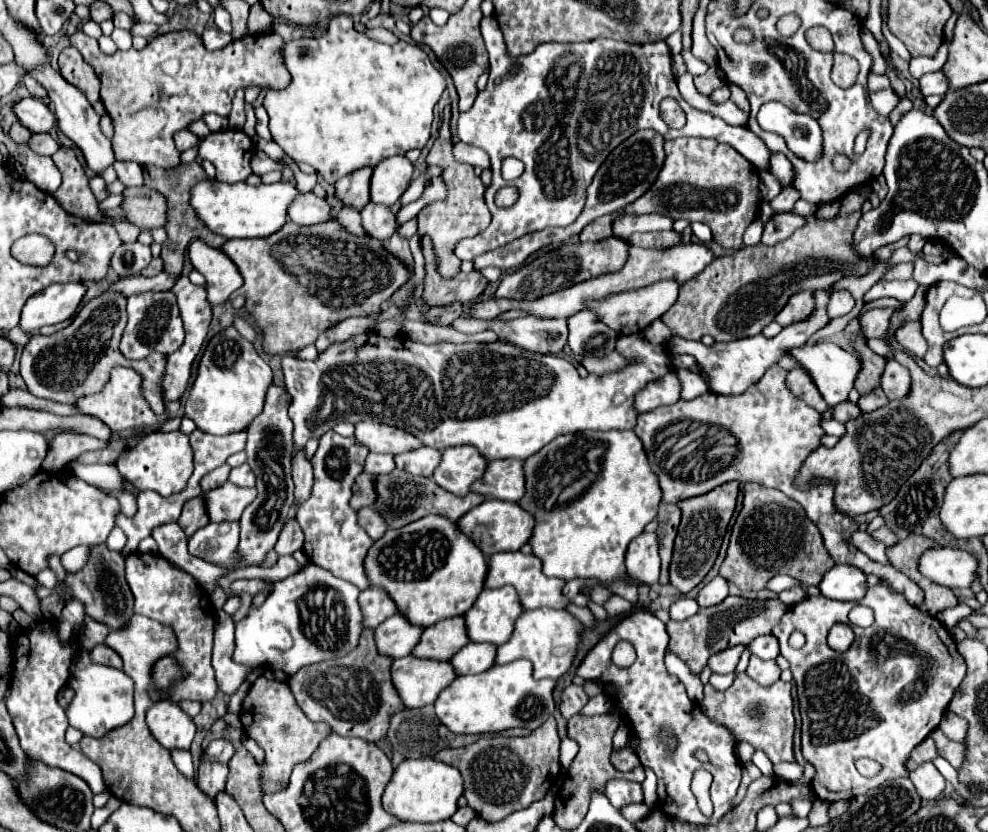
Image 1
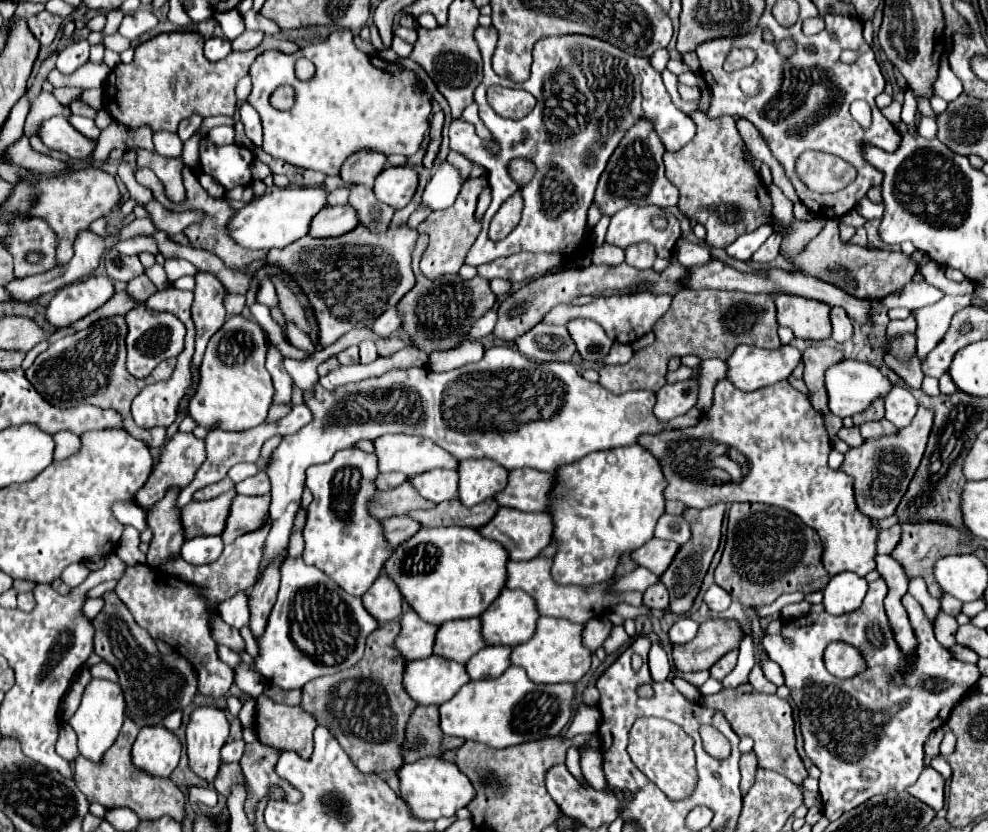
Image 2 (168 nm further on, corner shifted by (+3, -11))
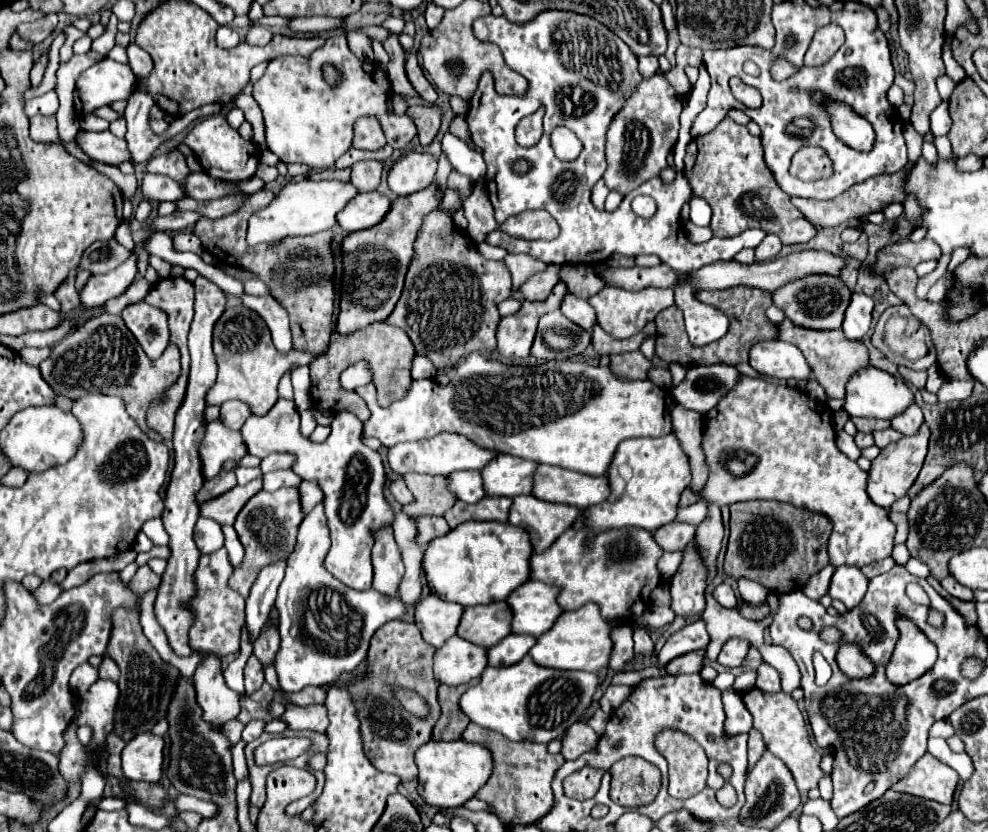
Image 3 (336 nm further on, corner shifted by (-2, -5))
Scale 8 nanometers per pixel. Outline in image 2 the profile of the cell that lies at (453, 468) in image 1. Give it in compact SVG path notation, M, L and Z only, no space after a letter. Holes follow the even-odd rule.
M464 459L458 463L458 475L458 501L472 507L504 489L508 471L492 459Z

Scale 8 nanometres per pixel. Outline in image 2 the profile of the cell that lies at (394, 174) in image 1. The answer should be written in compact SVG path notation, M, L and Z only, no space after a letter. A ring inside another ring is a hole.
M388 165L374 183L376 199L390 205L392 209L402 209L410 203L418 185L418 175L410 167Z

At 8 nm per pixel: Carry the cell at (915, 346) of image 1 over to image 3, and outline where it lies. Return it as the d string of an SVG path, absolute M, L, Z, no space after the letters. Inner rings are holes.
M899 367L899 375L903 379L907 379L909 383L913 383L917 389L923 389L925 387L927 371L913 371L913 369L907 369L907 367Z

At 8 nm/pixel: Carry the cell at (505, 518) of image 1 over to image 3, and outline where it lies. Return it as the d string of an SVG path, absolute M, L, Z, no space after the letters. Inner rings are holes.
M519 495L513 499L509 523L533 533L535 537L531 537L531 543L535 553L543 553L563 531L575 523L579 515L581 511L571 505L547 503L533 495Z

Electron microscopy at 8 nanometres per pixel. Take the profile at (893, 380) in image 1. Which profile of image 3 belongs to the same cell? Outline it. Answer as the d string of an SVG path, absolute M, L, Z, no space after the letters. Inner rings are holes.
M911 405L903 415L895 417L895 419L891 421L891 427L893 427L895 431L899 431L901 435L909 435L909 437L911 437L913 433L917 433L921 425L923 425L923 411L921 411L919 405Z

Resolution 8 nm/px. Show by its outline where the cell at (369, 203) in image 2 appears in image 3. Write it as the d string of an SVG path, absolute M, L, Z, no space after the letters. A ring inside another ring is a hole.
M357 161L351 167L351 183L361 193L373 191L373 189L377 189L377 185L381 181L381 171L383 171L381 161Z

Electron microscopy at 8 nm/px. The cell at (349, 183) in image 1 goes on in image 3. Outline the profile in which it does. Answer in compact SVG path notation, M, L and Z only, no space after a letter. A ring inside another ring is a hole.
M359 117L359 121L355 121L353 147L375 151L375 149L381 149L383 145L387 145L387 141L379 121L375 121L375 117Z

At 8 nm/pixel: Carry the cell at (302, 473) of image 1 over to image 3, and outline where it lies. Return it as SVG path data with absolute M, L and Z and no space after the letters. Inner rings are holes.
M263 627L259 639L253 645L253 653L261 665L273 665L275 653L279 651L279 633L273 627Z

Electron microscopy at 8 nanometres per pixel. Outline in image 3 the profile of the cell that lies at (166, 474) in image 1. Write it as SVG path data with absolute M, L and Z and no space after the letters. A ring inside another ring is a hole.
M219 419L207 425L207 435L201 445L201 463L205 477L215 477L225 461L241 459L247 453L239 431L225 427Z

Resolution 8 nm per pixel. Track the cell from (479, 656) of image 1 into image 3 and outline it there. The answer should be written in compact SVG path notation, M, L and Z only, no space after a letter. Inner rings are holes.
M509 635L499 645L489 649L489 665L491 667L507 667L517 663L529 649L537 643L533 635Z

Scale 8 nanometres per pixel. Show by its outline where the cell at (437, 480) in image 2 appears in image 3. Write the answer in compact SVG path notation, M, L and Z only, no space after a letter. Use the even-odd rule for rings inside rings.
M457 471L449 475L449 489L457 495L457 499L465 503L475 503L485 497L481 471Z

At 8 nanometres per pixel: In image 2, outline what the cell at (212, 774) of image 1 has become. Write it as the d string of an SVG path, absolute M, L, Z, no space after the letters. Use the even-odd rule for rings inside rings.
M198 707L186 727L190 769L206 783L214 783L222 759L220 749L228 739L228 721L216 707Z

